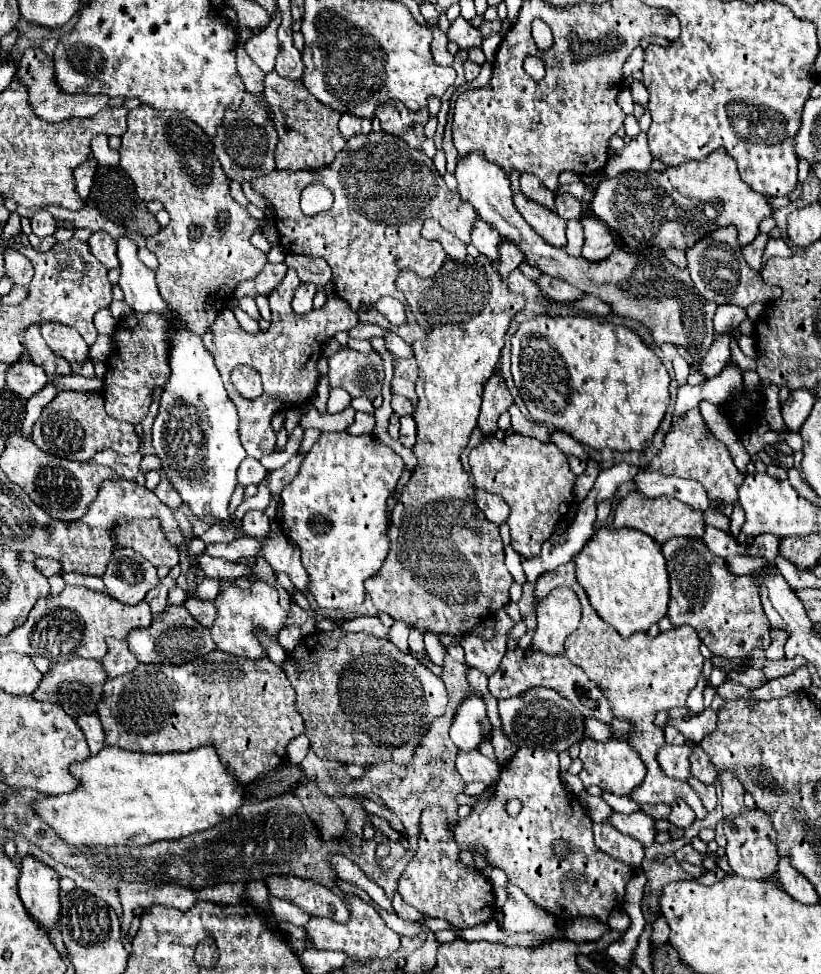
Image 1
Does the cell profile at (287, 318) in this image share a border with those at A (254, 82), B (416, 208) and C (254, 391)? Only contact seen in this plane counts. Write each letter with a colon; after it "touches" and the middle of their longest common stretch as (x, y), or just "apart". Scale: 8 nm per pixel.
A: apart
B: touches (349, 305)
C: touches (237, 388)

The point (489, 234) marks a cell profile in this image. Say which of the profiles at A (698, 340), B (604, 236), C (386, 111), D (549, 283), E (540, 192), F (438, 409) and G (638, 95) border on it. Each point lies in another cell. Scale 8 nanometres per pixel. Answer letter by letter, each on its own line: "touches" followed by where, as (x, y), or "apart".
A: touches (491, 225)
B: apart
C: apart
D: apart
E: apart
F: touches (488, 257)
G: apart

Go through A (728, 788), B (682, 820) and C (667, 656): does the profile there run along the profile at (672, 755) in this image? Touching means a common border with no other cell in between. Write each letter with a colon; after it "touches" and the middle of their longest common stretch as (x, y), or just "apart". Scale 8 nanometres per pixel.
A: apart
B: apart
C: touches (662, 771)

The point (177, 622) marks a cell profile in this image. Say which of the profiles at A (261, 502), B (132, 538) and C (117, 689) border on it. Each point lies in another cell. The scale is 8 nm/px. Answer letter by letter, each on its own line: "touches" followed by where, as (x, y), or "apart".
A: apart
B: apart
C: touches (178, 664)

